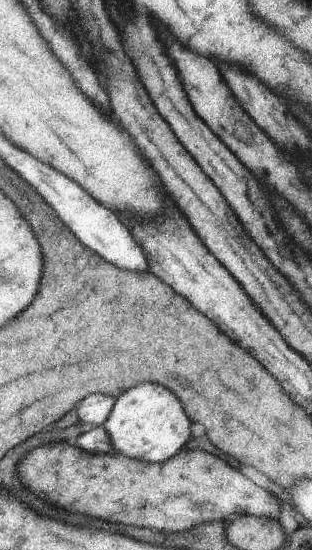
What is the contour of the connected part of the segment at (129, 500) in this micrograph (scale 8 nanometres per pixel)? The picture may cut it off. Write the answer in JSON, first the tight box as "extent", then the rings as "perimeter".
{"extent":[17,442,282,532],"perimeter":[[[47,442],[37,448],[31,448],[31,452],[27,452],[24,458],[19,460],[19,468],[17,468],[19,476],[23,476],[23,466],[25,466],[27,488],[31,488],[37,496],[45,498],[47,502],[53,502],[67,510],[91,514],[103,520],[145,526],[145,528],[155,528],[155,530],[183,532],[183,530],[193,528],[195,524],[213,523],[219,520],[228,521],[238,515],[278,519],[279,512],[282,510],[277,500],[277,493],[259,487],[254,481],[243,475],[236,465],[231,468],[225,460],[203,450],[182,448],[173,455],[173,458],[169,458],[163,464],[145,464],[139,460],[129,460],[123,454],[121,456],[109,456],[109,453],[95,454],[93,458],[93,454],[83,452],[73,443]]]}

